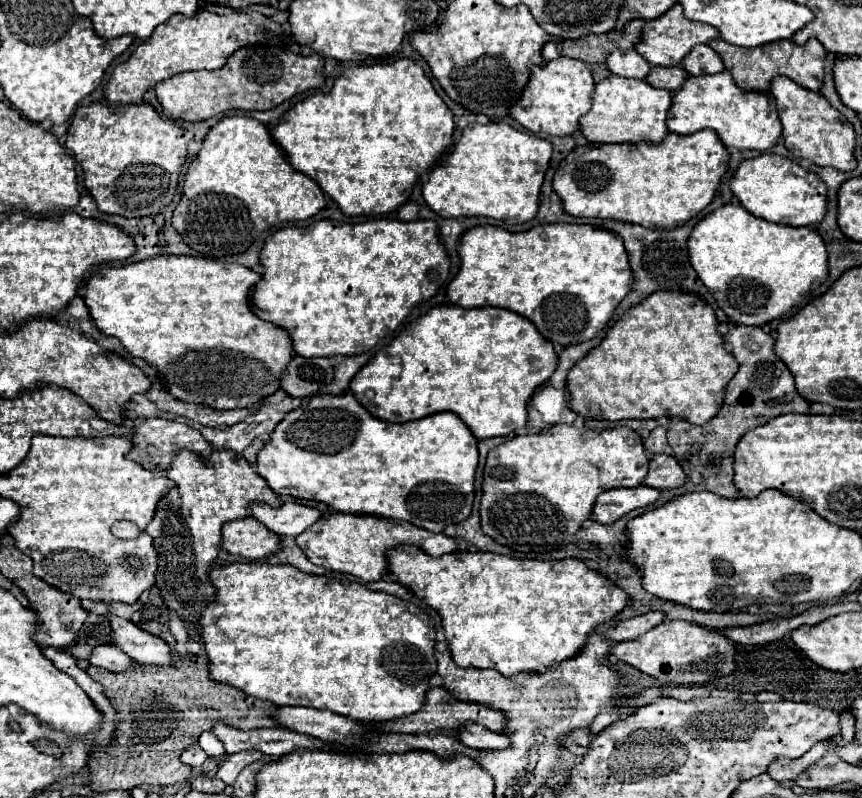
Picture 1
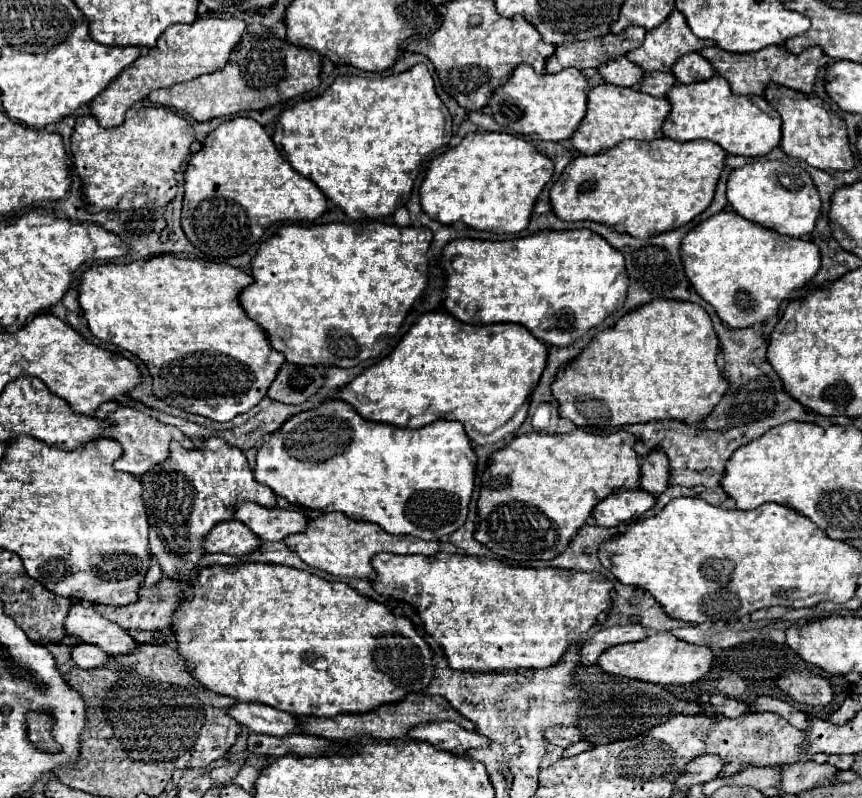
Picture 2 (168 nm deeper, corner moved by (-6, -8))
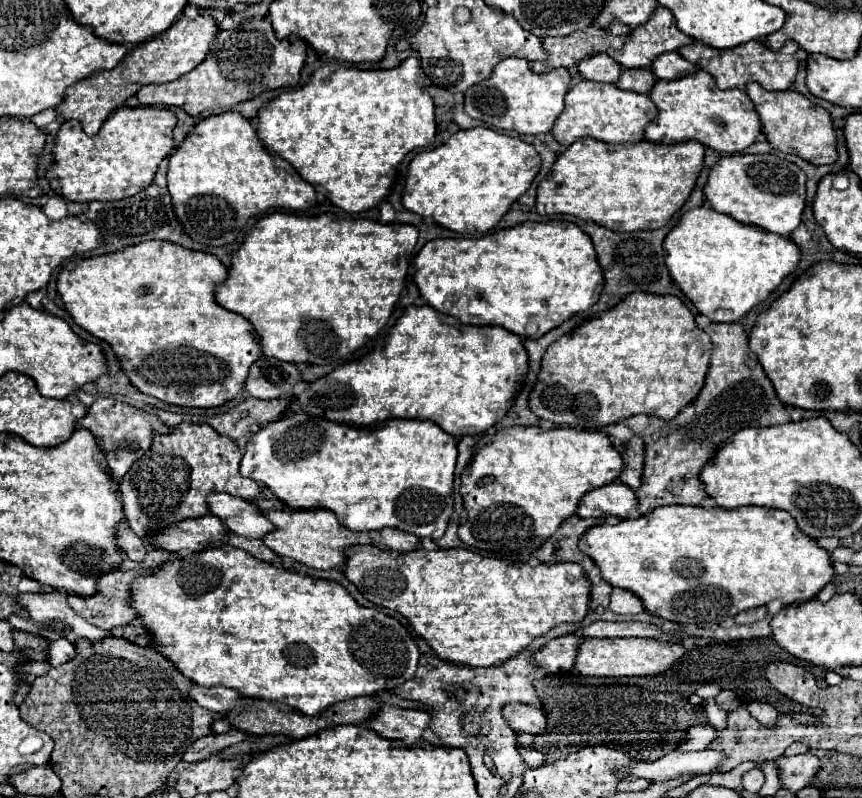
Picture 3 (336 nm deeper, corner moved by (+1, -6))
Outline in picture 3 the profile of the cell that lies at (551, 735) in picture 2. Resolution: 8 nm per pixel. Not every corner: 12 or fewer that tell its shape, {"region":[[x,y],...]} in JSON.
{"region":[[506,704],[504,720],[514,732],[540,734],[546,714],[526,704]]}

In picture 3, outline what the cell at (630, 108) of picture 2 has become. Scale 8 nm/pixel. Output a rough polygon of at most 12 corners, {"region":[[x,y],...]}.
{"region":[[582,80],[552,126],[562,146],[634,144],[656,116],[646,94]]}

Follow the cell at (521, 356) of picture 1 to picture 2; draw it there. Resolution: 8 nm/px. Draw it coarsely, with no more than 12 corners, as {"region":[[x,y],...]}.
{"region":[[423,314],[339,398],[365,420],[515,434],[547,364],[517,324]]}

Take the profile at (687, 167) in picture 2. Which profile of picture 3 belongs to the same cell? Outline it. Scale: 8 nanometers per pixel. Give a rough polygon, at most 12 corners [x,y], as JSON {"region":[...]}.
{"region":[[580,138],[538,184],[542,216],[664,226],[704,146]]}

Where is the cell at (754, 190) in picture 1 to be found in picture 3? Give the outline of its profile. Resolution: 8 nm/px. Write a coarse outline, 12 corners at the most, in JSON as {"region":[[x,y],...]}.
{"region":[[730,154],[710,168],[716,212],[788,236],[806,174],[776,154]]}

